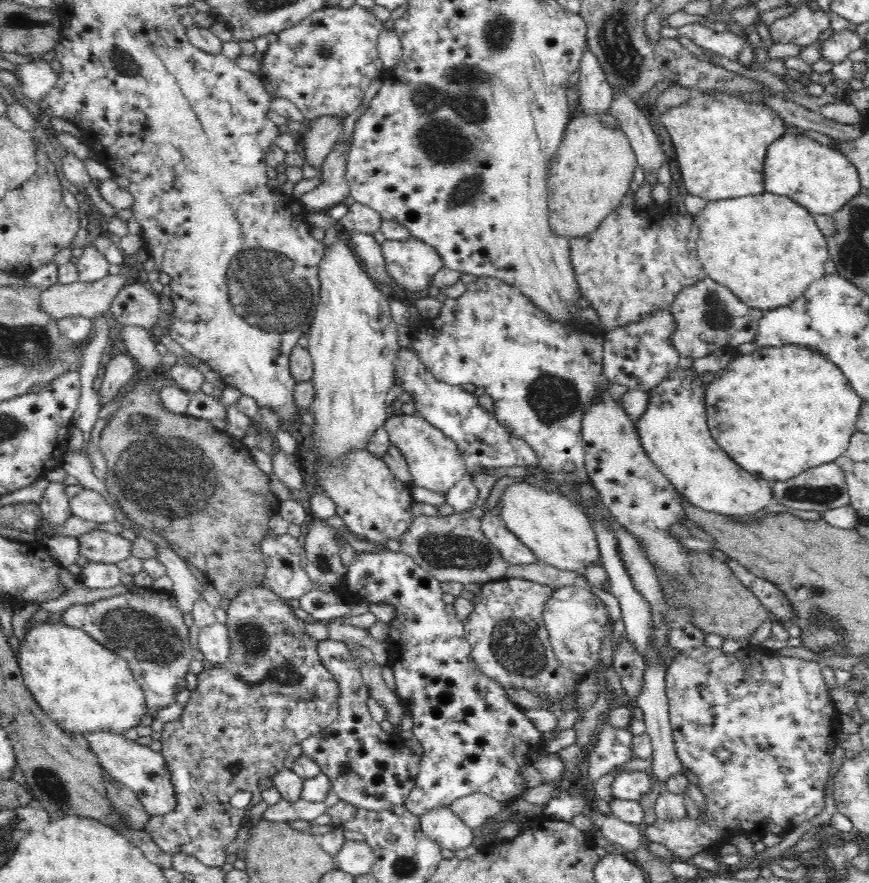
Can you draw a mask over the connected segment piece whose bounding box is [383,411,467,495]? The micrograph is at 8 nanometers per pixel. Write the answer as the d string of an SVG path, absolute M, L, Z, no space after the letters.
M390 411L383 427L388 432L390 444L400 449L400 453L404 456L412 473L413 485L447 495L467 474L465 461L457 444L419 413L395 414Z

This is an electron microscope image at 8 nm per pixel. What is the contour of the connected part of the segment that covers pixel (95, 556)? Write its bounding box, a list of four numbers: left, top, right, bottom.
[78,530,134,564]

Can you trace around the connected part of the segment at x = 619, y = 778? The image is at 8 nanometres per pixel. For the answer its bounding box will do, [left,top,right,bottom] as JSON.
[612,771,656,800]

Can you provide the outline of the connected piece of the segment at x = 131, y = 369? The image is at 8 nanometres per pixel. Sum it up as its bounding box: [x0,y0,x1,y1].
[99,352,136,404]

